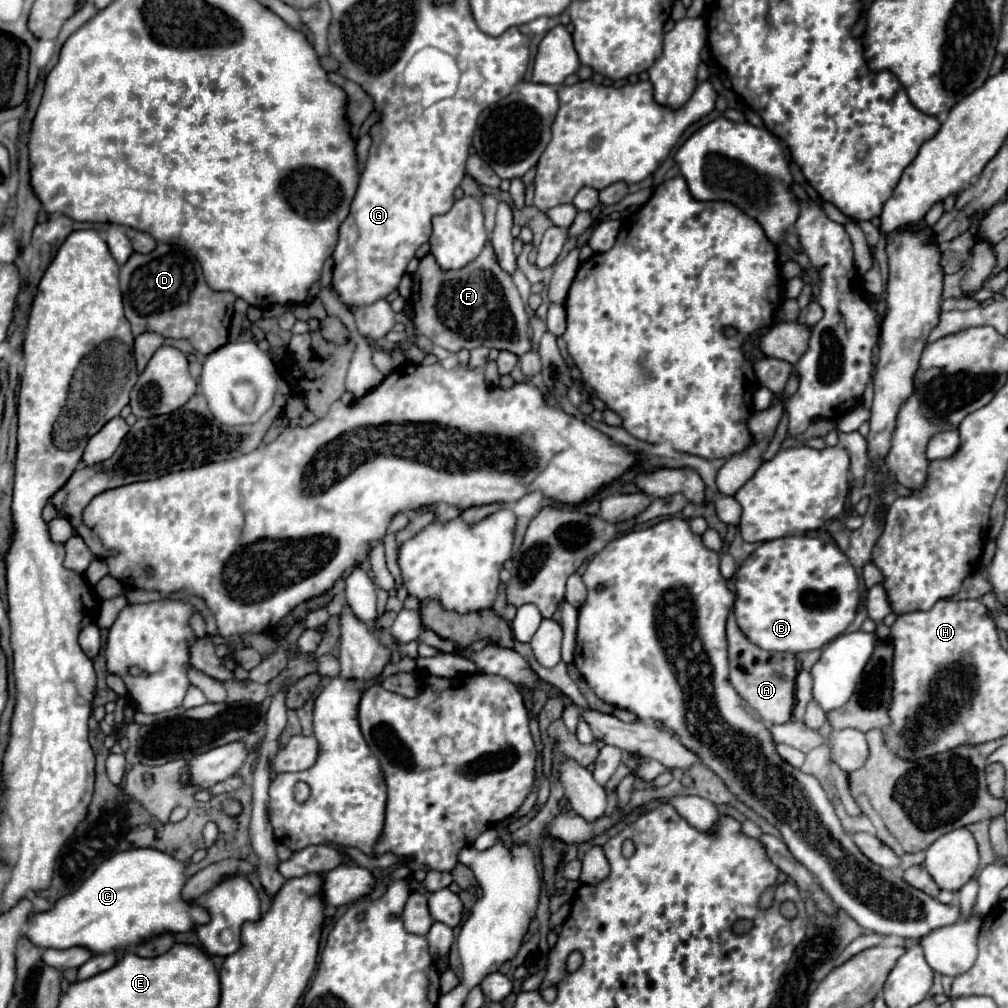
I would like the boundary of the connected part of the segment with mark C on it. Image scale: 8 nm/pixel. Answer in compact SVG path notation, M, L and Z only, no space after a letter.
M137 848L137 850L119 852L111 856L109 860L105 860L87 880L83 880L79 890L63 896L49 912L33 914L29 930L27 930L27 938L39 948L65 950L71 946L85 946L95 954L105 954L117 948L125 950L131 944L157 936L163 930L187 932L197 924L209 922L209 914L203 908L199 908L195 902L181 900L181 888L185 882L187 882L185 866L165 852L159 852L153 848Z

